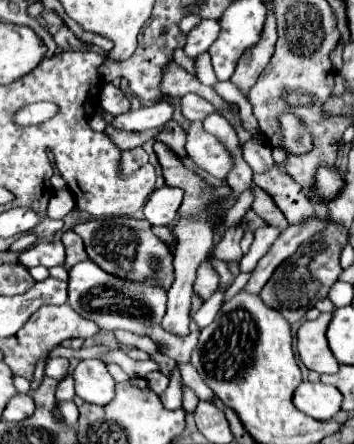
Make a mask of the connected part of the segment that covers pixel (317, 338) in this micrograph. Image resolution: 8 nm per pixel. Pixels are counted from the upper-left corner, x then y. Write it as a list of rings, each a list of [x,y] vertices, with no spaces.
[[[322,313],[314,321],[304,321],[298,329],[298,355],[302,363],[316,373],[336,373],[338,361],[332,355],[326,341],[326,327],[332,319],[332,313]]]

